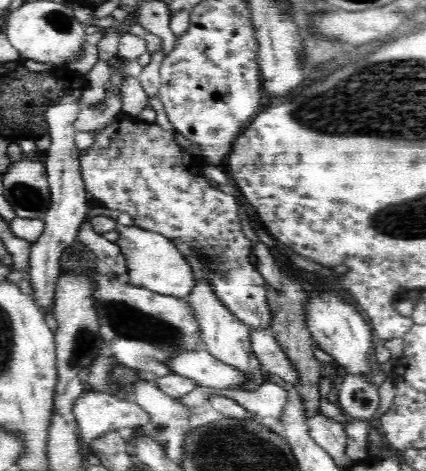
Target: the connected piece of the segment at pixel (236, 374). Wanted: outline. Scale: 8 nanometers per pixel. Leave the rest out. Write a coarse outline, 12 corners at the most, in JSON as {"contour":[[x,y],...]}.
{"contour":[[202,346],[168,363],[198,386],[238,389],[248,377]]}

